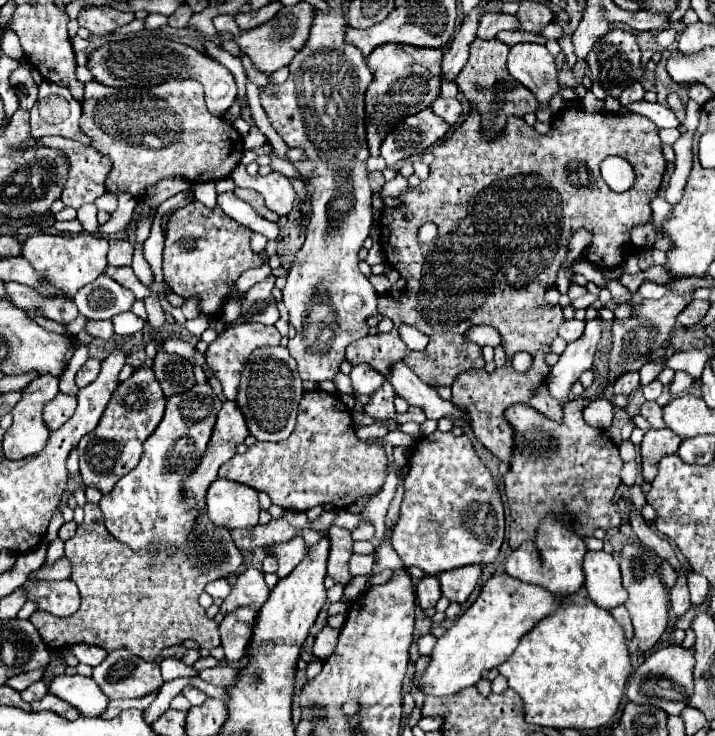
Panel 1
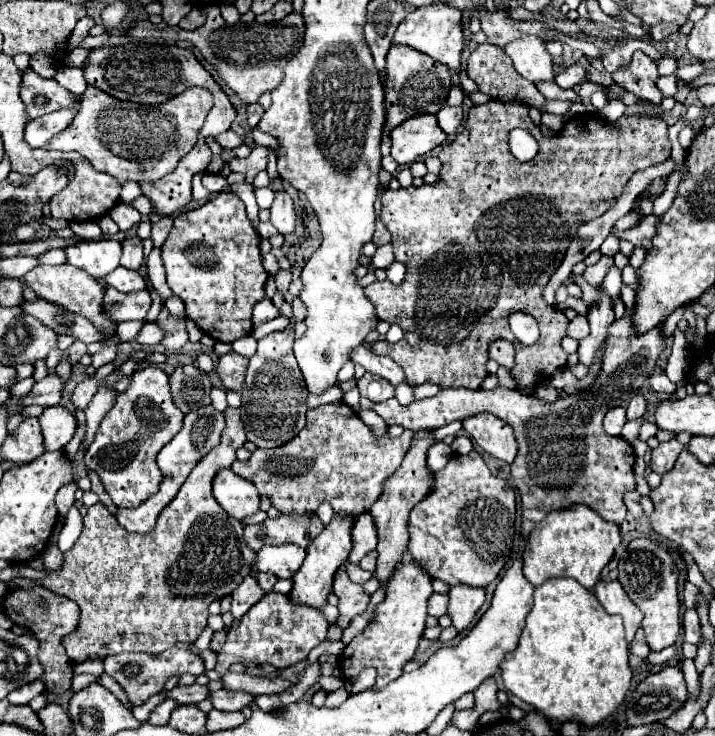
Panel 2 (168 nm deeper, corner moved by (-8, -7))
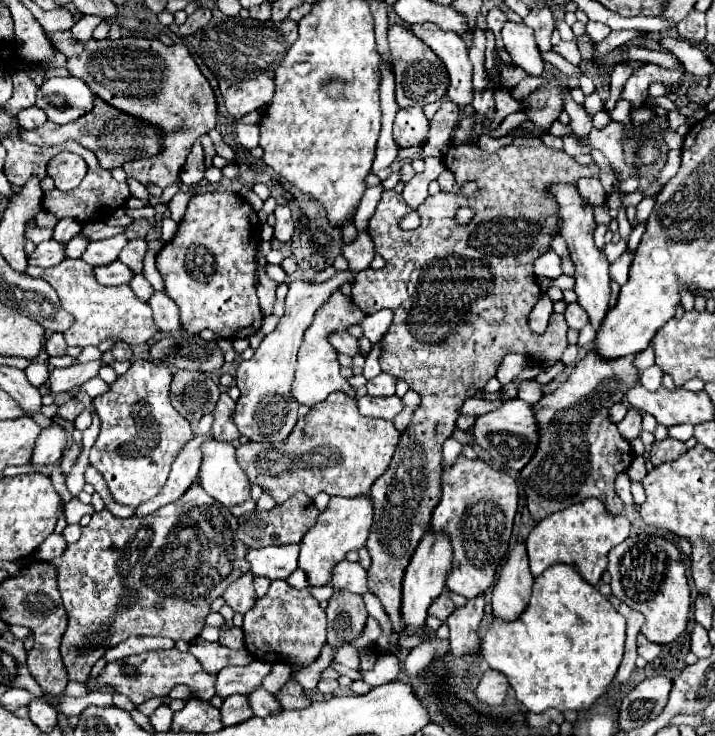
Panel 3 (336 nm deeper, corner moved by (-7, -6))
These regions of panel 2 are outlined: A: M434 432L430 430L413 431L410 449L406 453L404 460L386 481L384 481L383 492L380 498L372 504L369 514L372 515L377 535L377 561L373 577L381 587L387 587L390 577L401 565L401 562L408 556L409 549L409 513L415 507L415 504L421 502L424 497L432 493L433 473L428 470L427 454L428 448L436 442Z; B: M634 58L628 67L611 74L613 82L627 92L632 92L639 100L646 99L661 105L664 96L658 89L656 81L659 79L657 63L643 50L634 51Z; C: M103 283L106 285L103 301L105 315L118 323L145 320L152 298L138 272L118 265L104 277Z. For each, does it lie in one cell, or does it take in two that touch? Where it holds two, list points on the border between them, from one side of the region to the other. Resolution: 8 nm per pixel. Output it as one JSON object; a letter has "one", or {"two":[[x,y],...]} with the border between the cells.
{"A":"one","B":"one","C":{"two":[[106,286],[109,285],[123,292],[139,289],[146,290]]}}

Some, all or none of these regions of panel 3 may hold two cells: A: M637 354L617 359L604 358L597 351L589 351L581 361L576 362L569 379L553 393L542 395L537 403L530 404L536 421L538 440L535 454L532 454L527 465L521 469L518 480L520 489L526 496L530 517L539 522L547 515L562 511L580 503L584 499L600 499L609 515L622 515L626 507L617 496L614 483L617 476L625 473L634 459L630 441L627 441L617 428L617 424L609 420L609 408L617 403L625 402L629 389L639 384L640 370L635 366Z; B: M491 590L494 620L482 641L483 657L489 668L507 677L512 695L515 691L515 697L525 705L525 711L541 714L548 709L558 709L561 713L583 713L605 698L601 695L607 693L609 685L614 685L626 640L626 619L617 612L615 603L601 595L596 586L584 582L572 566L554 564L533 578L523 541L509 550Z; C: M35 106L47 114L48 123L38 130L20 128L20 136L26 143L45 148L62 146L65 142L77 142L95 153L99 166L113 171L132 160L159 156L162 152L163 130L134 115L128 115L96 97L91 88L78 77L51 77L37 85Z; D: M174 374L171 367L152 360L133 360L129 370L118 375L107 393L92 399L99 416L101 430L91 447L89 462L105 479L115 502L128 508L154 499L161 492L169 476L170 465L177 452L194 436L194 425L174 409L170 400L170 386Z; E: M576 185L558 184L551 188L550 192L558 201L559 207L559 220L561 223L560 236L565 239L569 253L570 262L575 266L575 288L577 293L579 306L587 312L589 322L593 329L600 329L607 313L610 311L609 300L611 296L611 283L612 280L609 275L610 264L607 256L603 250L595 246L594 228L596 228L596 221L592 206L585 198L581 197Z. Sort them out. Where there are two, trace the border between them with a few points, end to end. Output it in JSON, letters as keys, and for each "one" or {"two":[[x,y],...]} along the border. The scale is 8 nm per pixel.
{"A":"one","B":{"two":[[535,578],[529,600],[519,616],[509,621],[499,618],[494,619]]},"C":{"two":[[95,96],[90,109],[74,120],[63,124],[49,121]]},"D":"one","E":"one"}

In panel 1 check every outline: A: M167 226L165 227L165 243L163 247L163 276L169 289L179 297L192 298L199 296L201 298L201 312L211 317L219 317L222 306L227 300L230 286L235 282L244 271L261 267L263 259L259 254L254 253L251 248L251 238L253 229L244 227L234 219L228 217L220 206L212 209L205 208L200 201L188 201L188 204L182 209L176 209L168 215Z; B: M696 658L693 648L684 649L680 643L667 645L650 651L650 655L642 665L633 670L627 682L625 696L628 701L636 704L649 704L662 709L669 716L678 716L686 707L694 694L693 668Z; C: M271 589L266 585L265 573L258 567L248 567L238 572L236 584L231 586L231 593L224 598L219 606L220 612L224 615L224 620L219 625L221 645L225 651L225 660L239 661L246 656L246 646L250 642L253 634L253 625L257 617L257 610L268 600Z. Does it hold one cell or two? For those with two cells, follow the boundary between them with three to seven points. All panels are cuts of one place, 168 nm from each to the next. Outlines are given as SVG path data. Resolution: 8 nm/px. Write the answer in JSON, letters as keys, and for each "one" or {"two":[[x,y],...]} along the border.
{"A":"one","B":"one","C":{"two":[[257,609],[252,606],[238,607],[224,616]]}}

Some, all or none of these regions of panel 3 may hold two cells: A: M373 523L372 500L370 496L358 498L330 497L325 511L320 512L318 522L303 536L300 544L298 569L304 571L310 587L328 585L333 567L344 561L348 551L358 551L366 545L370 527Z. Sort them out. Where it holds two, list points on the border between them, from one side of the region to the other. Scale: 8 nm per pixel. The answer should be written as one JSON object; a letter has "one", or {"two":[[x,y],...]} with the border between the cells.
{"A":"one"}

